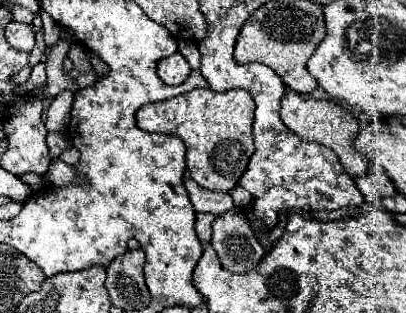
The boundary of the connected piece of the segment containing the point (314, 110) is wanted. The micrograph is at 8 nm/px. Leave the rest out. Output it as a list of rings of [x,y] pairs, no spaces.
[[[289,90],[283,98],[283,102],[281,102],[281,112],[279,114],[281,114],[283,124],[287,124],[287,128],[291,132],[295,132],[301,140],[317,142],[321,146],[331,148],[339,156],[341,164],[345,166],[345,170],[351,178],[359,178],[359,176],[365,176],[369,172],[369,158],[355,152],[355,148],[353,148],[355,132],[359,132],[359,122],[353,114],[349,114],[339,104],[329,102],[329,100],[313,100],[313,98],[303,100],[297,92]]]

